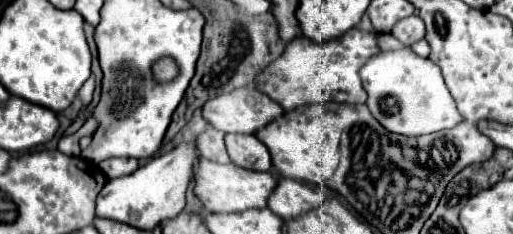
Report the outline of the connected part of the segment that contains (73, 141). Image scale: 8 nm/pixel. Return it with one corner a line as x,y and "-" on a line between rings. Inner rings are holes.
77,130
75,134
69,134
69,136
61,138
61,142
59,142
59,150
61,150
63,154
67,154
67,156
79,156
79,154
81,154
81,148
79,148
79,140
81,140
81,136
83,136
83,132

